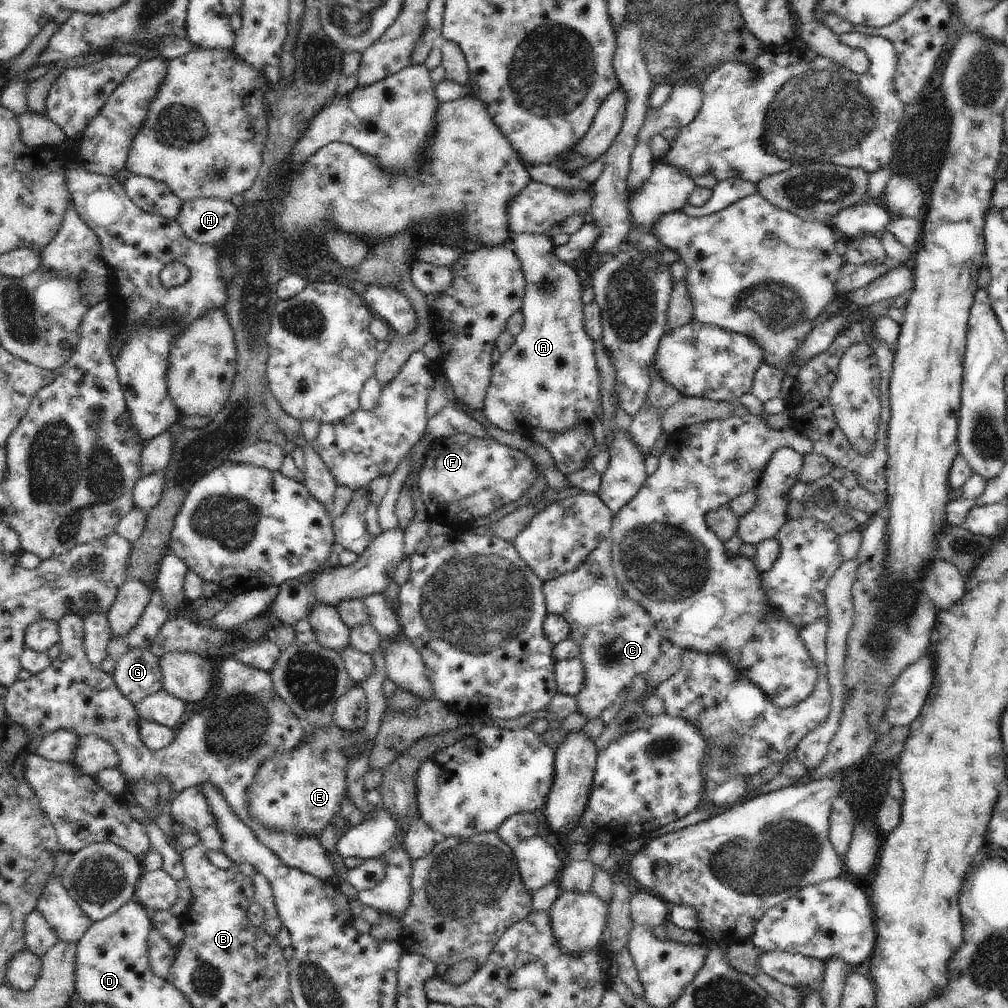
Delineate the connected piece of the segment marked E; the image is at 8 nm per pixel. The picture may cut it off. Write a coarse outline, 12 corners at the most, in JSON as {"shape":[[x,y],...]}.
{"shape":[[334,720],[262,761],[247,811],[320,838],[368,734]]}

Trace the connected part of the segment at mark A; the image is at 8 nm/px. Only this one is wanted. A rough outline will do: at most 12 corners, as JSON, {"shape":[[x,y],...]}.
{"shape":[[546,233],[505,245],[523,327],[483,413],[531,438],[601,402],[578,274]]}

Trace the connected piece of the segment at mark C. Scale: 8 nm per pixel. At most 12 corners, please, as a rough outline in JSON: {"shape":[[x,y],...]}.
{"shape":[[606,537],[543,583],[570,625],[597,719],[661,655],[662,636],[626,596]]}

